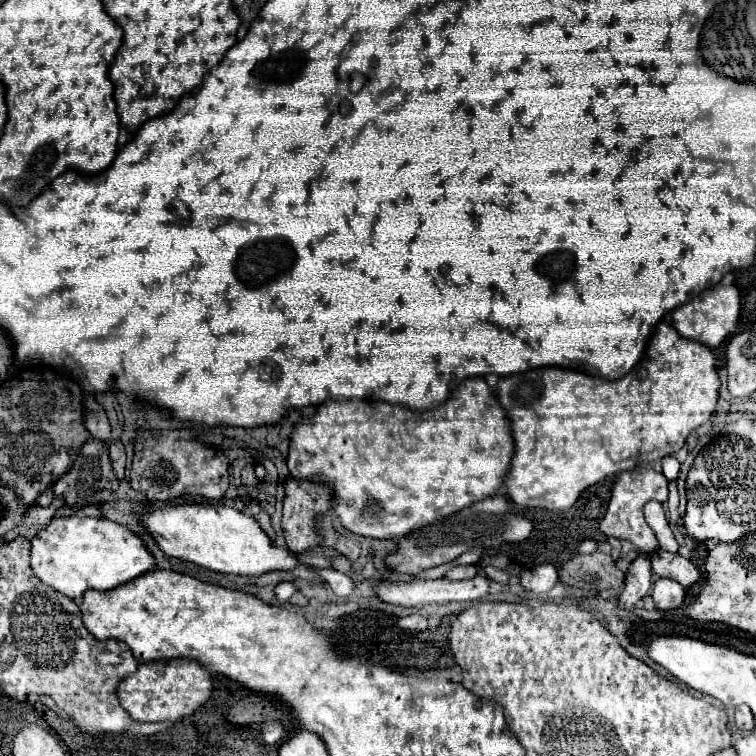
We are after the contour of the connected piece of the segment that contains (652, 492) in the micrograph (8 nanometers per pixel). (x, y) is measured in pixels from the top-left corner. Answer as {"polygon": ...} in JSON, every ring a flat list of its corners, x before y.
{"polygon":[[636,466,634,470,628,472,620,472,614,488,612,488,612,496,610,496,610,504,608,510,600,522,600,530,606,536,614,536,620,540,628,540,632,542,640,554,652,554,656,552,658,540,656,534,652,532,652,528,646,524,644,520,644,504,648,500,658,500,658,502,666,502,668,500,668,480,662,472,656,472,654,468,640,468]]}

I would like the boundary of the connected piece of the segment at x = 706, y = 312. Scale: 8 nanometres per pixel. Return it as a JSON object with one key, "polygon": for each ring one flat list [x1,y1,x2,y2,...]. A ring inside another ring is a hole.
{"polygon":[[718,284,718,286,708,288,702,294,698,294,694,300,678,306,672,312,672,324,682,336,686,336,690,340,698,340,710,348,716,348,724,342,724,338,728,334,732,334,736,330,738,316,740,316,740,292,738,292,738,288]]}

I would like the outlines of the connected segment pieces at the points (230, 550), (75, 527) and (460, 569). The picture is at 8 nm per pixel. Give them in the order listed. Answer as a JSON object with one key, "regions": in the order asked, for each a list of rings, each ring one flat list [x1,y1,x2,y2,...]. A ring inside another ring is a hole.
{"regions":[[[167,506,154,514,146,514,142,522,156,536,158,546,168,556,194,562,214,572,236,576,262,576,268,572,288,572,296,566,296,554,290,554,286,548,274,546,274,542,254,518,228,506]],[[56,516,32,538,30,568,44,584,62,592,70,598,80,598,84,590,112,590,120,584,132,582,154,568,154,556,148,552,144,540,136,536,128,526,112,522,108,518,78,518,78,516]],[[459,565,452,568,452,570,448,570,444,578,448,578,448,580,464,580,464,578,473,578,479,572,475,565]]]}

